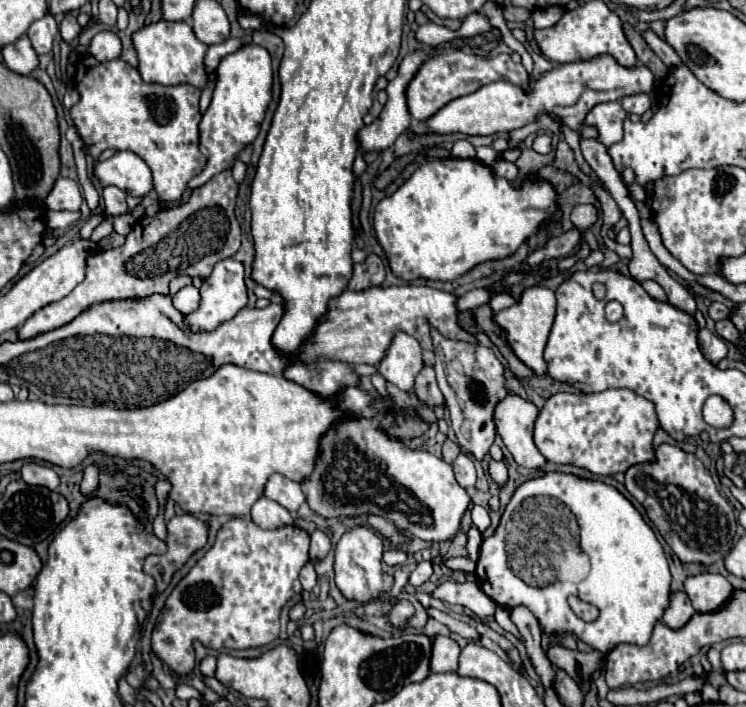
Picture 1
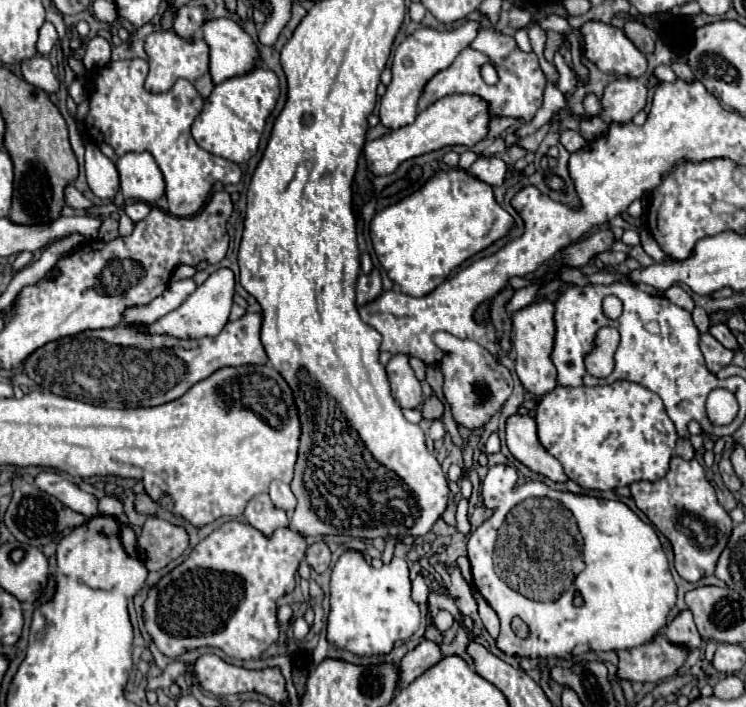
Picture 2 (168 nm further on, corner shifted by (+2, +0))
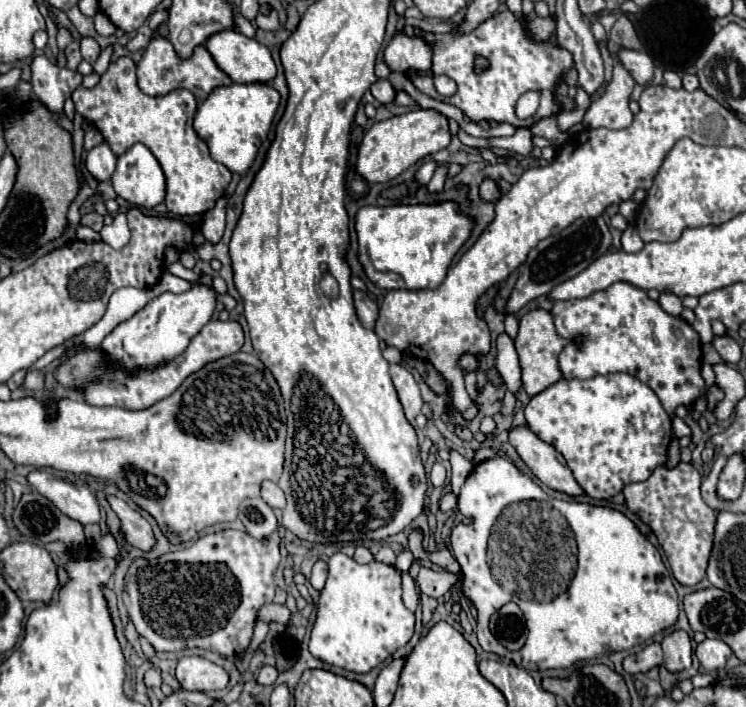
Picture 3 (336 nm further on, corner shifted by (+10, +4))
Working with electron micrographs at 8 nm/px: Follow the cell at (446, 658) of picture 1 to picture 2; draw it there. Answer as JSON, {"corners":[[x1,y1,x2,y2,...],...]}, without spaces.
{"corners":[[421,641,413,651,409,651,401,663,399,663,399,685,397,691,407,687,413,679,417,679,425,669,433,667,437,659,441,659,443,653,439,651,437,643,431,641]]}

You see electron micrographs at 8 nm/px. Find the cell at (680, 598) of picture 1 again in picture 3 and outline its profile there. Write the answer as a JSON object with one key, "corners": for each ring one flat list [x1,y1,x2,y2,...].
{"corners":[[677,629,663,639,663,653,665,653,665,667,669,671,683,671,691,667,691,639,687,631]]}

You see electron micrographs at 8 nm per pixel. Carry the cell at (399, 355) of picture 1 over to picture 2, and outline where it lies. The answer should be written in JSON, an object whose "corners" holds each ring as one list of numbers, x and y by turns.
{"corners":[[393,355,387,363,387,373,391,381,391,391,403,409,417,409,423,403,421,383,409,367,407,355]]}

